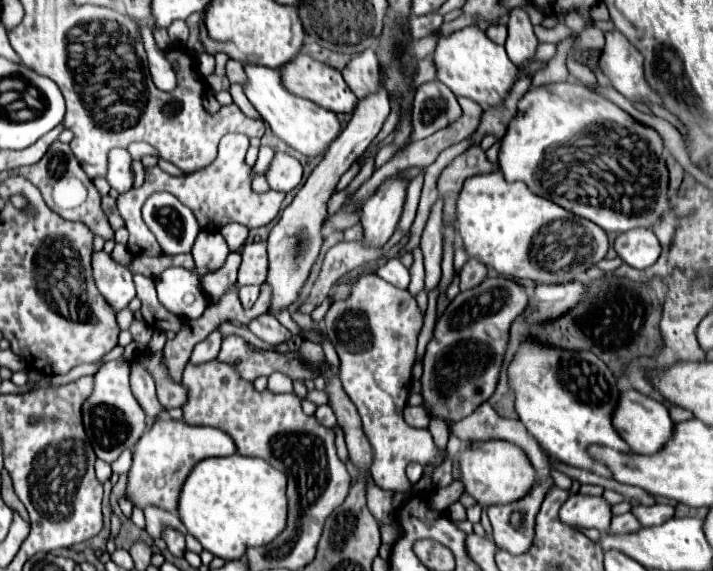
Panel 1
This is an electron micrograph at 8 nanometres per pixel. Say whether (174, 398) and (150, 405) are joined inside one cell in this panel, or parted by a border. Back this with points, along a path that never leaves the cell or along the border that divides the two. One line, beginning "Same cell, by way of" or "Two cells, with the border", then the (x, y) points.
Two cells, with the border (137, 360), (144, 363), (145, 367), (152, 373), (157, 386), (158, 400), (166, 412)

